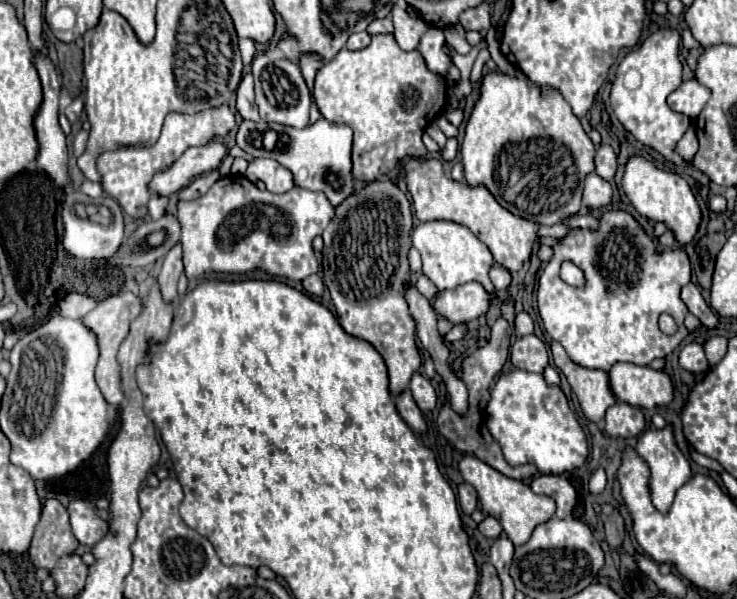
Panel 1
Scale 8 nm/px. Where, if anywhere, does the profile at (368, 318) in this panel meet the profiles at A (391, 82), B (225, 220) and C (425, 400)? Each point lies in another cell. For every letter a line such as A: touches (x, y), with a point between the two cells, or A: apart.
A: touches (374, 180)
B: touches (329, 222)
C: touches (409, 380)

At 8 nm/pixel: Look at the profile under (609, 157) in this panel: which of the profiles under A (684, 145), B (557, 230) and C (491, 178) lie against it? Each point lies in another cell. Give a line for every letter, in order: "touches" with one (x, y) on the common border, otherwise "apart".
A: apart
B: apart
C: touches (594, 159)

